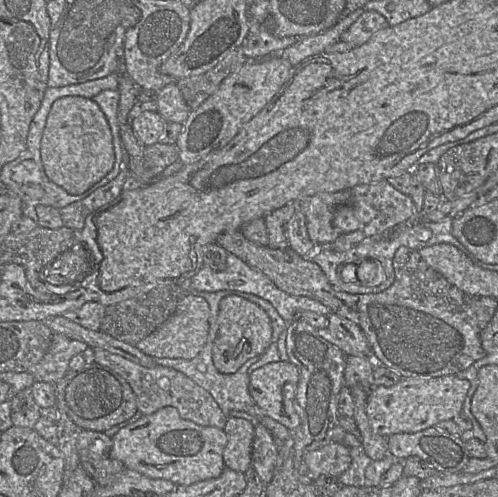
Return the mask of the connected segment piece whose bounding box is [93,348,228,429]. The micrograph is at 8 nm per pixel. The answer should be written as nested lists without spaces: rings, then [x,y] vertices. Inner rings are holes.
[[[100,348],[93,349],[94,363],[111,368],[129,383],[137,398],[138,411],[143,416],[153,414],[161,408],[171,406],[175,407],[181,418],[185,420],[190,420],[200,426],[224,429],[228,417],[225,416],[217,402],[208,391],[198,386],[182,372],[161,365],[147,368],[118,354],[113,354]]]

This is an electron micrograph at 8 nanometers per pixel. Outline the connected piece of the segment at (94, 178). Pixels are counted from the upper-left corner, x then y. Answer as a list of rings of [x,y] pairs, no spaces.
[[[65,96],[53,103],[42,135],[41,162],[48,178],[71,195],[84,193],[112,170],[115,154],[111,128],[93,99]]]

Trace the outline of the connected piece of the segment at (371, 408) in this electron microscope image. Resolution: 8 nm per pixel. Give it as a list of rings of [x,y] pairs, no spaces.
[[[456,374],[403,378],[391,387],[373,387],[367,399],[366,413],[372,430],[383,437],[419,432],[451,420],[462,412],[470,386],[467,379],[459,378]]]

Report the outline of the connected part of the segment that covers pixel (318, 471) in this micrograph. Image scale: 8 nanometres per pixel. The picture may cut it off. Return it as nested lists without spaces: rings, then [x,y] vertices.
[[[330,443],[307,453],[305,461],[312,477],[330,475],[339,477],[351,465],[349,448],[343,443]]]

